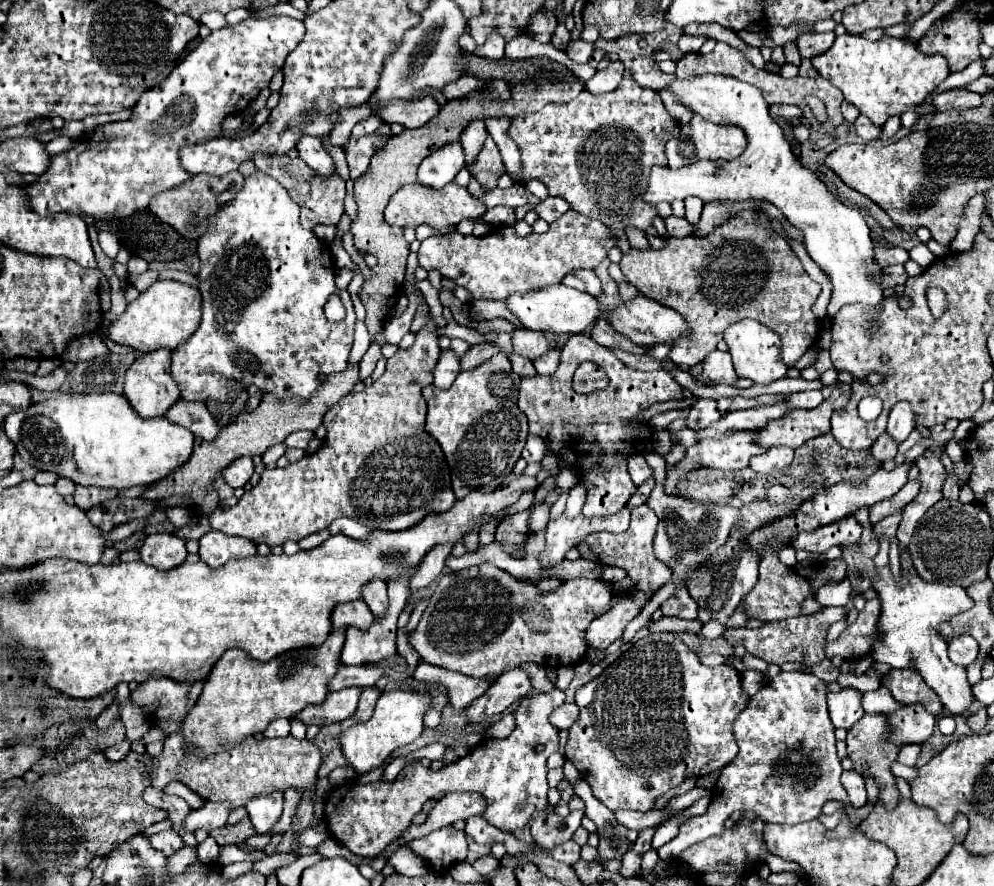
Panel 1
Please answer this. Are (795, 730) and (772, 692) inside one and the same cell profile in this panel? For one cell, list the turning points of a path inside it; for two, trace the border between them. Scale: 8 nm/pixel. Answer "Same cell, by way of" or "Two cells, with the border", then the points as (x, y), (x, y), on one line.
Same cell, by way of (797, 718), (789, 699), (780, 695)

